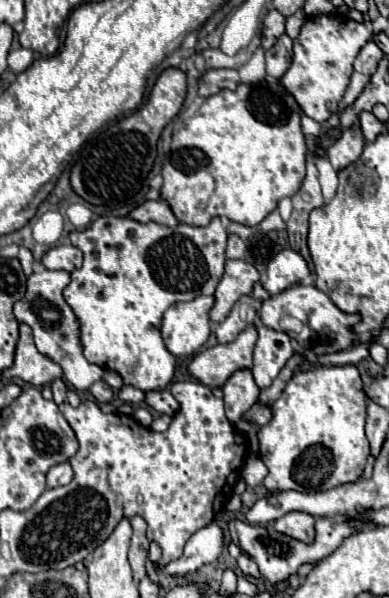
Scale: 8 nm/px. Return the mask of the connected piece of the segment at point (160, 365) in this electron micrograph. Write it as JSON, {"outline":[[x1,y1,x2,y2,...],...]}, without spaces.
{"outline":[[99,217,85,231,71,233,71,243,85,255,83,267,71,273,71,283,65,289,65,301,75,311,81,325,81,341,85,359,117,371,125,385,157,391,165,389,175,375,175,355,167,351,161,337,161,319,167,307,177,301,191,301,197,295,213,295,225,269,227,231,215,217,205,227,177,225,175,229,159,223,139,223,135,219]]}

